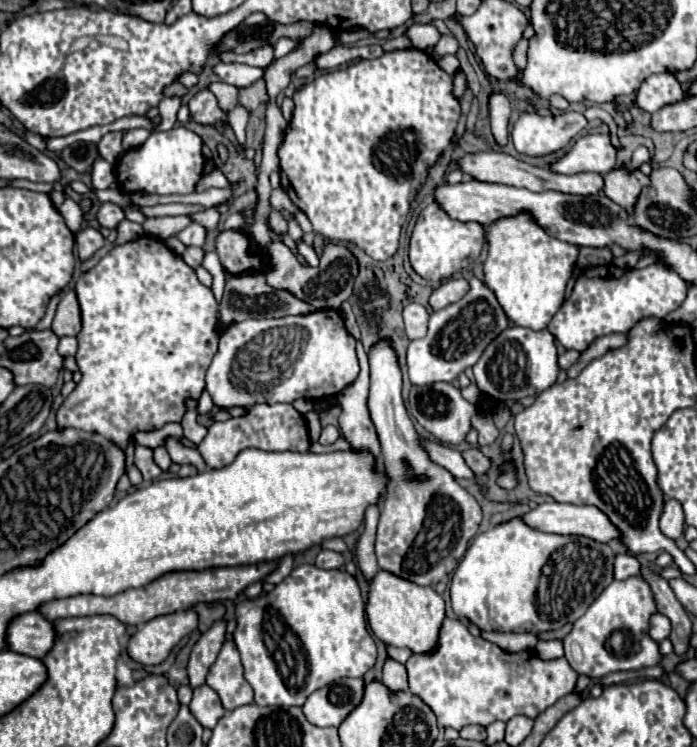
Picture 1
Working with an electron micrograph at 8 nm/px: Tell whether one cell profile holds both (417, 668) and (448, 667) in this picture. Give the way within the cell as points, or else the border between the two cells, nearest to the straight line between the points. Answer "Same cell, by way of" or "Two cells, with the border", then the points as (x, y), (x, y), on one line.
Same cell, by way of (423, 667)

